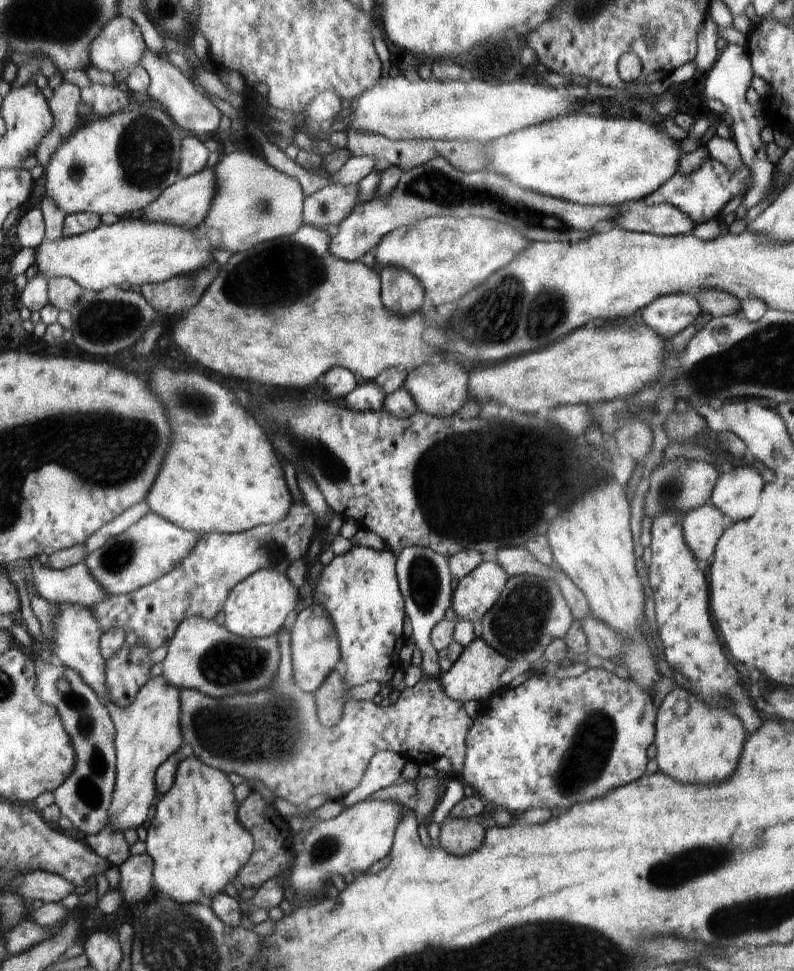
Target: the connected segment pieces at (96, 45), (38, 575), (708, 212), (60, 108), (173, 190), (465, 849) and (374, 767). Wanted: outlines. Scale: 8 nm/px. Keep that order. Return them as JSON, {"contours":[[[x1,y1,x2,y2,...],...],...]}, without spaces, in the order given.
{"contours":[[[118,16,92,43,91,66,106,72,132,71,141,64,147,47,142,32,131,18]],[[37,556,29,559,32,584,36,586,34,592,52,605,76,604,91,608,109,597,108,590,92,576,84,559,64,570,44,568,40,559]],[[709,156,700,167,690,173,685,174,676,170,674,176,670,176,658,190,651,192,643,199,650,206,662,203,672,205,684,212,692,222,696,222,698,225,708,220,717,219,730,200,736,198,744,188,748,190,750,176,750,169,746,165,740,166,736,172,732,172,724,164,720,164]],[[65,79,58,88,53,90,52,98,47,100,50,112,54,116,54,126,42,138,34,154,44,168,50,164,54,152,58,150,62,141,80,126,78,104,81,103,81,100,80,89]],[[212,163,204,167,204,170,192,176,180,178,176,184,163,189,158,198,153,200,150,206,140,213,140,216,152,222,180,226,184,230,194,230,202,227,204,218,208,214,208,208,212,204,212,196,214,196,216,190,216,179,210,168,212,168]],[[448,817,440,826,437,843,452,856,464,856,478,850,485,836,484,827,475,818]],[[378,751,370,764,366,767,364,778,360,780,357,789,354,789,343,799,343,804,362,801,375,792,402,781,402,770,406,760,399,753,392,751]]]}

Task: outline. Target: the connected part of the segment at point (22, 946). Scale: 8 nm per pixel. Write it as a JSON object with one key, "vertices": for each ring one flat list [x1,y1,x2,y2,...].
{"vertices":[[25,918,8,931,6,945,8,952,17,955,34,948,46,938,52,938,47,928,39,927,31,918]]}

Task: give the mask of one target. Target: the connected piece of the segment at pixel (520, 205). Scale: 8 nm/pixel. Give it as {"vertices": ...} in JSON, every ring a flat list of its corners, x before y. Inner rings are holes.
{"vertices":[[438,156,428,160,426,164,403,171,390,196,376,197,367,203,358,204,350,212,350,216,339,224,336,236,330,237,328,248,336,258,350,262,363,261,369,259,380,240,396,228,412,226,418,220,433,216,488,218,516,228,528,240,574,244,600,232,618,216,618,212,618,206,584,206,532,192,518,184,512,184,507,176,500,176,492,170,481,169,474,174,465,173,452,168,448,160]]}

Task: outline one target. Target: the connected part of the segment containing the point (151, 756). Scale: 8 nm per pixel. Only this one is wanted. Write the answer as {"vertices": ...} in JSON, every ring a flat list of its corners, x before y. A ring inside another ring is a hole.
{"vertices":[[156,676,142,688,134,703,124,708,113,702,104,704,115,726,116,750,116,784,108,819,109,824,122,833,130,828,137,829,148,818,148,810,156,798,158,766,184,744,180,730,180,694,182,689,168,684,162,676]]}

